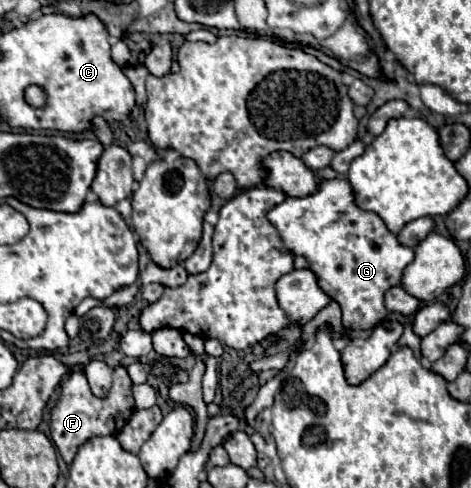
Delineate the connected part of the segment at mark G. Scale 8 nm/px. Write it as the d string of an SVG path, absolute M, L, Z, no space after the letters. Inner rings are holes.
M329 179L321 181L317 191L307 197L287 197L283 203L271 207L267 211L267 219L275 225L283 247L281 251L289 251L291 255L303 255L309 261L309 269L315 273L319 287L335 299L343 311L343 325L349 329L371 329L387 317L387 309L383 307L383 295L387 287L395 287L401 281L403 269L413 259L413 249L403 247L397 237L385 227L379 215L371 211L363 211L353 203L351 185L345 179Z

